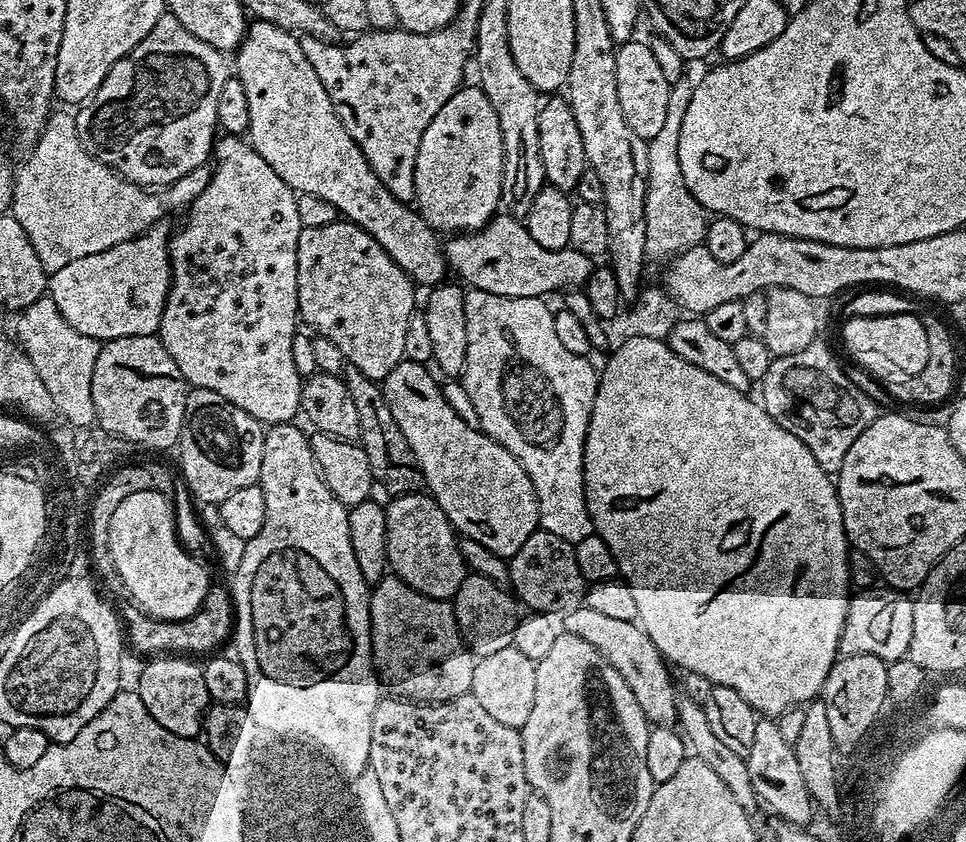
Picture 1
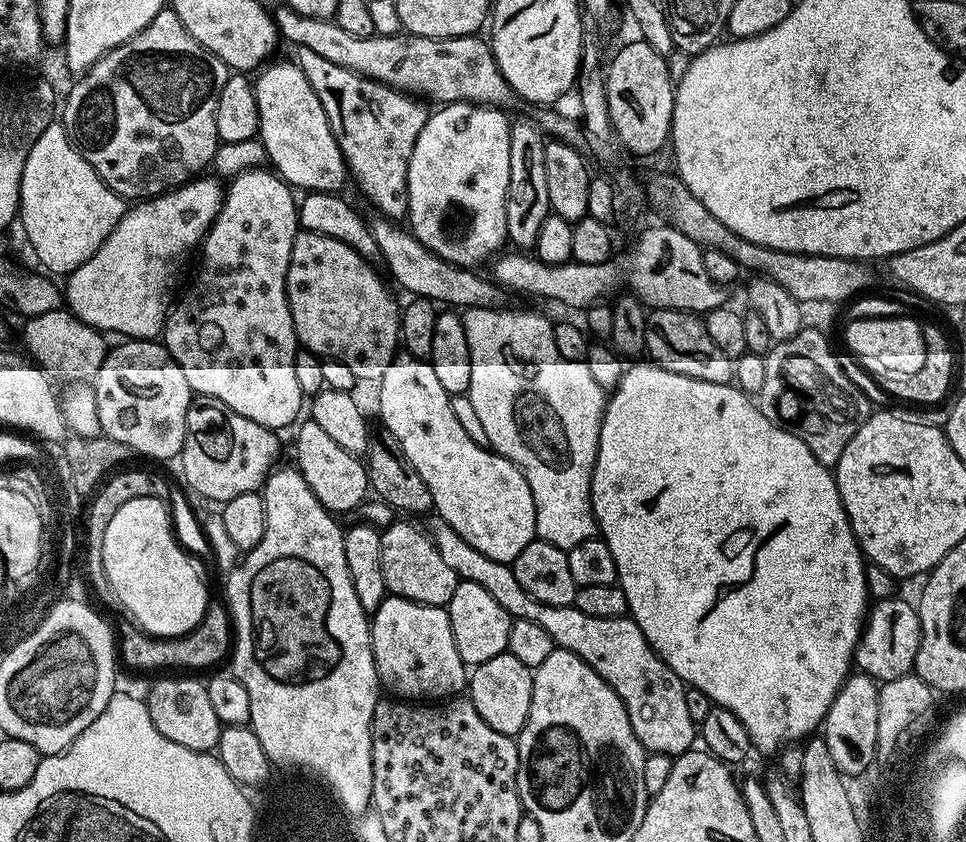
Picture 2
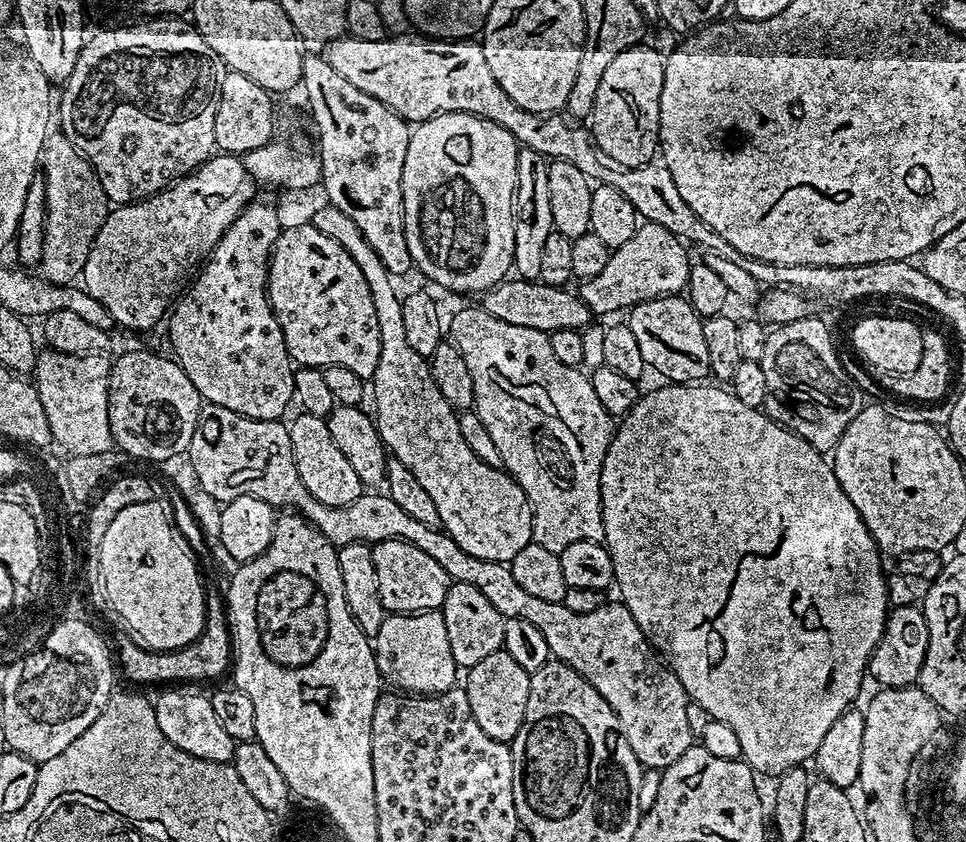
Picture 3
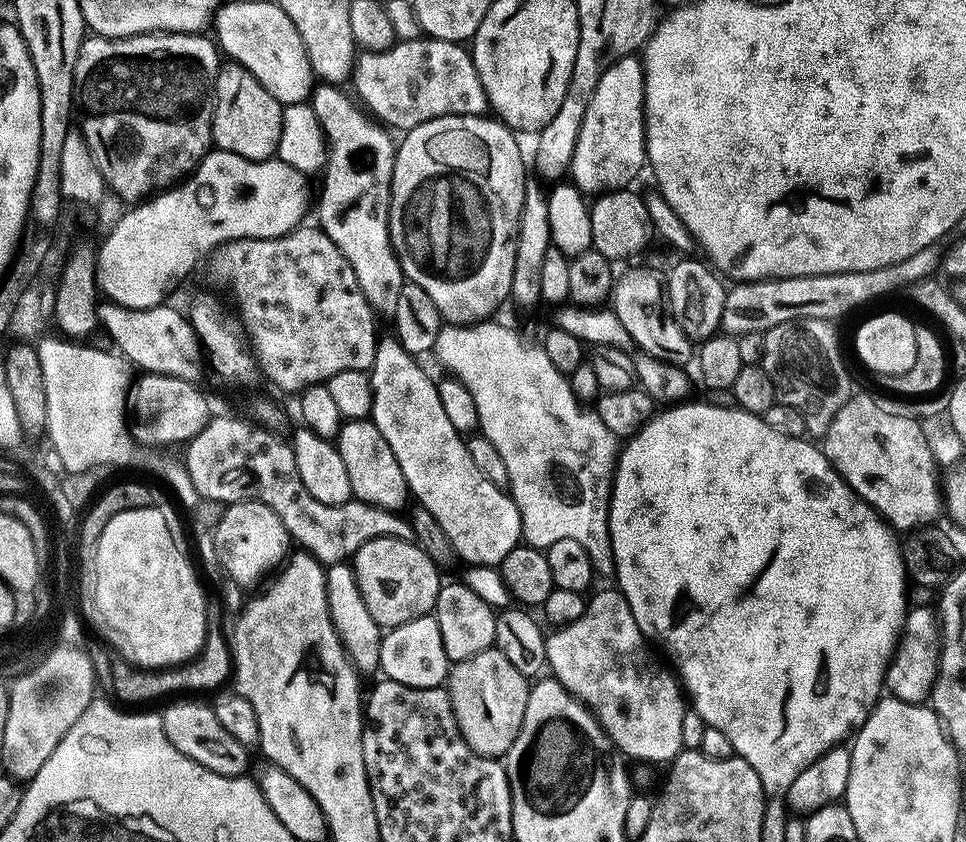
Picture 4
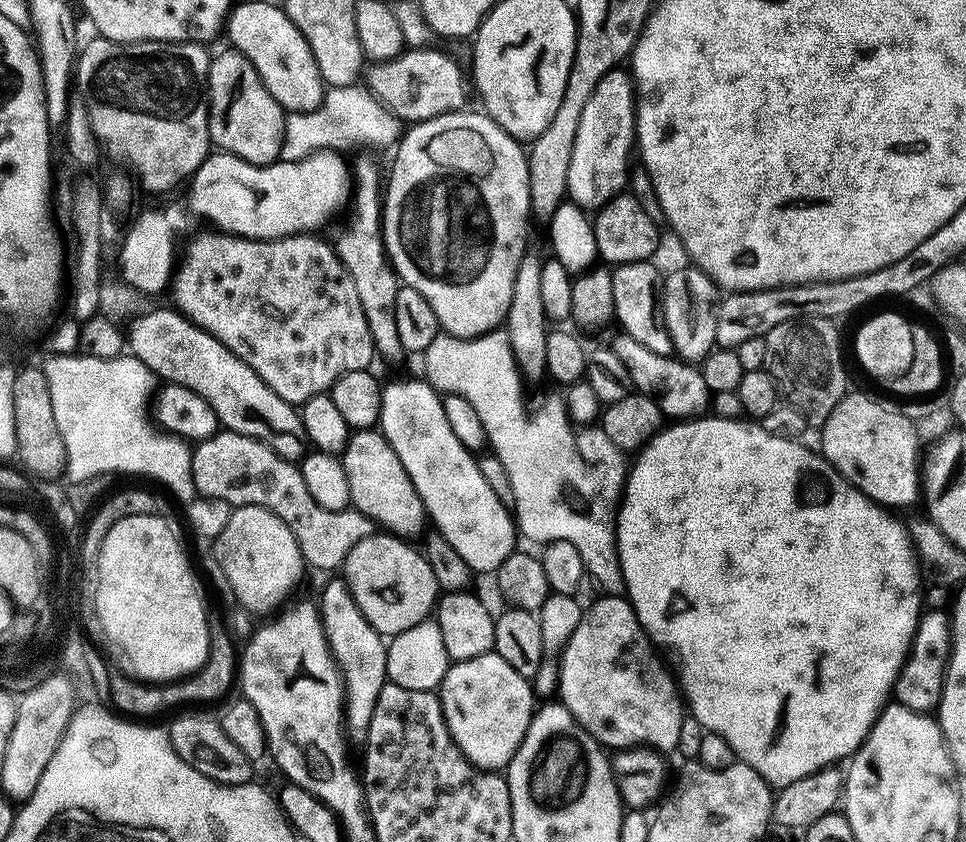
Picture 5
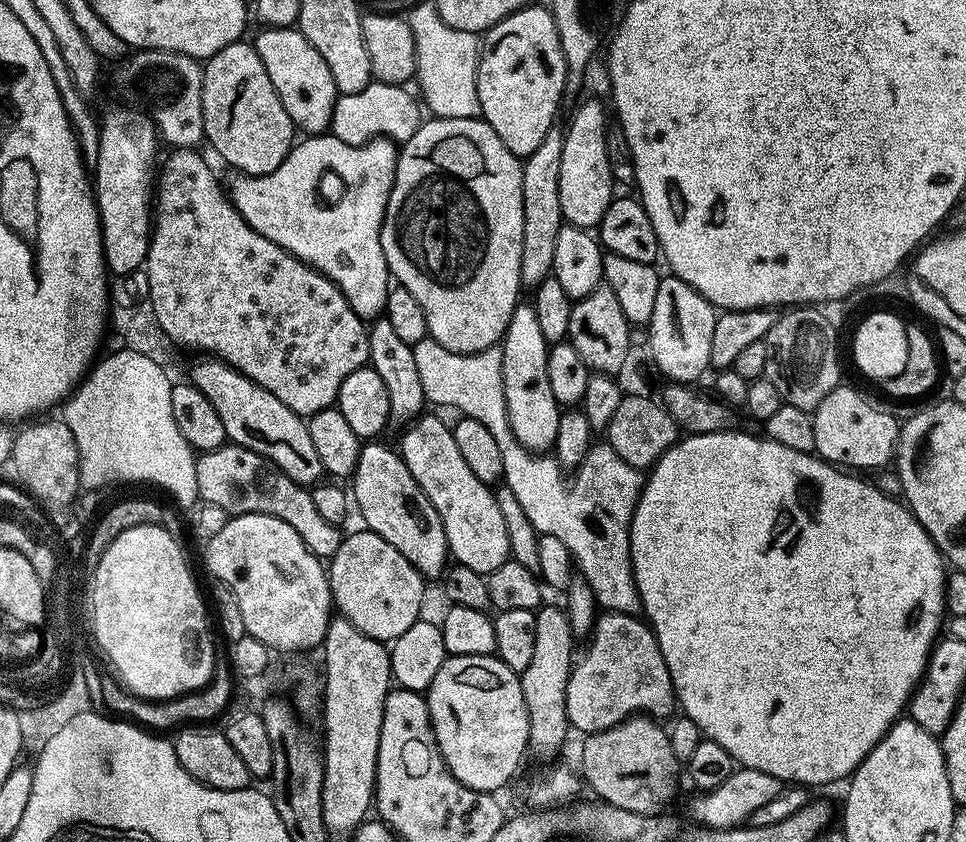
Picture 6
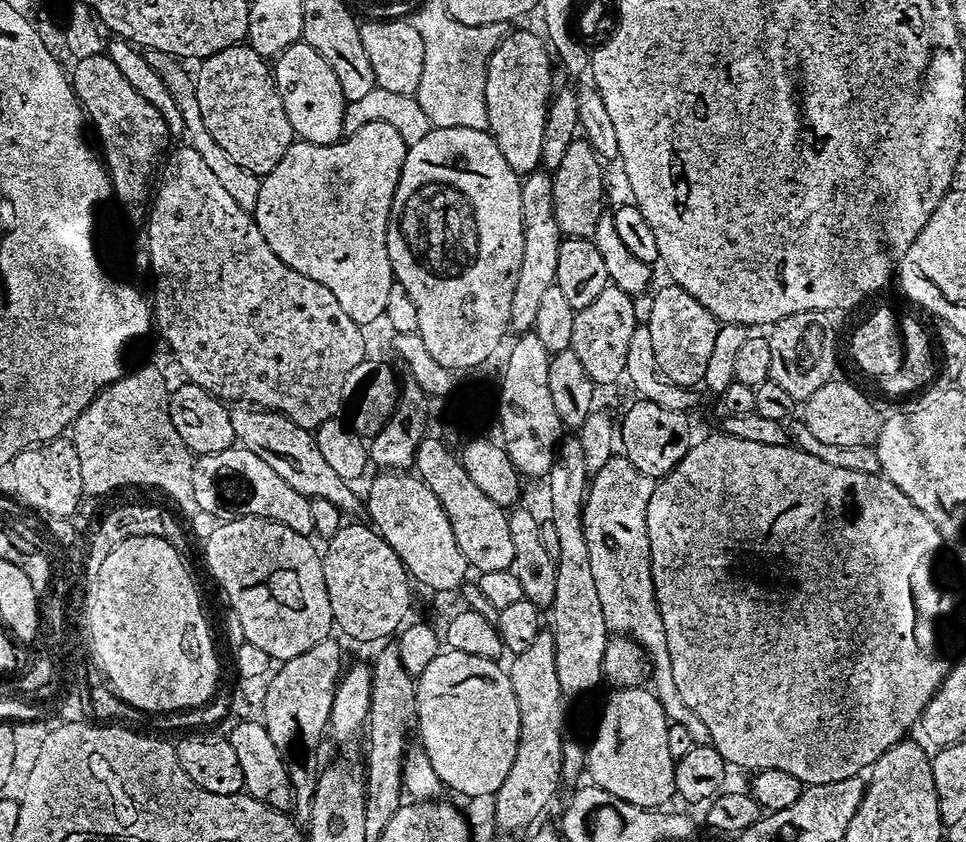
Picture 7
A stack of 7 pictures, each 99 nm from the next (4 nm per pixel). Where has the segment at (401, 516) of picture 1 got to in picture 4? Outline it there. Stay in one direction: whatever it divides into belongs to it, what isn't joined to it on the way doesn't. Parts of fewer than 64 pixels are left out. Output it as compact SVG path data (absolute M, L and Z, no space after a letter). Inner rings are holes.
M387 536L374 538L356 551L356 581L366 598L366 606L381 629L397 628L414 618L429 615L438 602L442 577L437 561L412 540Z

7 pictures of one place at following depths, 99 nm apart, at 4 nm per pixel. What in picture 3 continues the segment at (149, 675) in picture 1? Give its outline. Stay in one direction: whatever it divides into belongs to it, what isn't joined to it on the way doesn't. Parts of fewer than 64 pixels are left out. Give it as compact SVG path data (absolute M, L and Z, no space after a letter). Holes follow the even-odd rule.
M164 690L160 697L155 697L158 730L162 730L164 737L178 750L190 754L197 762L231 765L237 741L232 740L230 734L226 734L226 729L219 724L211 699L200 692L176 691L180 690Z

